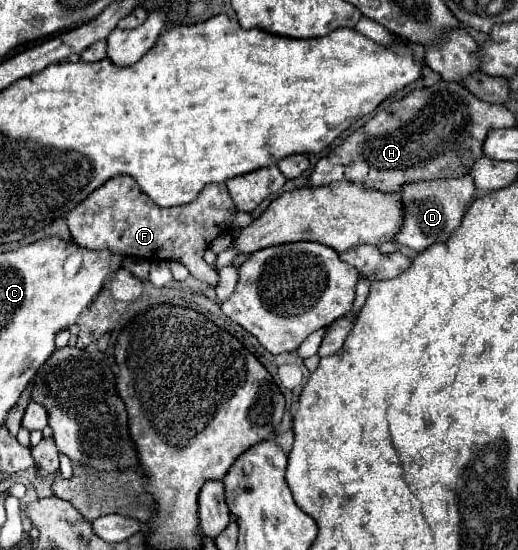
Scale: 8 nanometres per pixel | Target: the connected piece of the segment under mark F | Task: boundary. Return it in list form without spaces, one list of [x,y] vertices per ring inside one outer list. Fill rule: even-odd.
[[[122,174],[106,180],[98,190],[84,198],[82,204],[70,210],[66,222],[78,246],[90,250],[108,248],[150,262],[180,262],[190,270],[194,278],[206,280],[210,286],[216,286],[216,270],[210,268],[202,256],[208,250],[210,242],[218,234],[228,230],[230,222],[236,216],[236,210],[238,208],[232,202],[226,184],[206,186],[206,190],[202,190],[202,194],[190,204],[160,208],[150,198],[146,198],[132,176]]]

